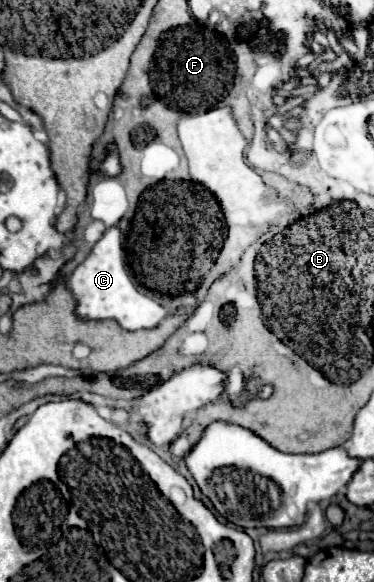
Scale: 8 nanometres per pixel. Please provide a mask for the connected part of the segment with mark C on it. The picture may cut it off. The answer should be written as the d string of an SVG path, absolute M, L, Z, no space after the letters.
M108 228L104 236L96 242L90 256L74 270L74 274L68 280L68 288L72 288L72 296L76 302L74 314L78 320L116 320L124 330L136 332L154 328L160 324L160 310L162 310L163 296L148 294L148 290L142 290L142 284L138 282L126 261L123 248L123 235L118 228Z

